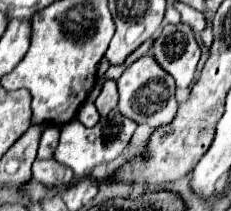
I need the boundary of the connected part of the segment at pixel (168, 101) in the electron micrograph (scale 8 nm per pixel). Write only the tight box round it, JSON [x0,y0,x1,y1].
[118,56,178,128]

